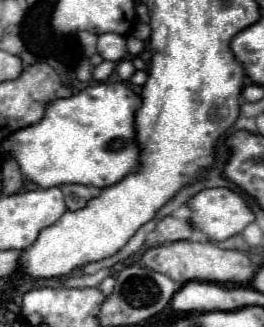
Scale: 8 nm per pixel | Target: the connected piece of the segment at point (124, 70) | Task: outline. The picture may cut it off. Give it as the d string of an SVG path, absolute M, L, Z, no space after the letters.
M124 58L124 60L120 60L120 62L118 62L118 66L116 66L116 72L118 72L118 76L120 76L122 80L130 80L130 78L134 76L136 68L134 68L132 60Z

